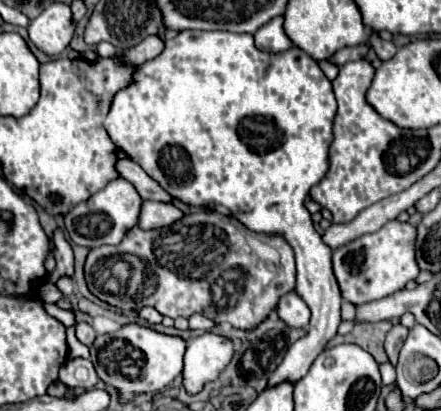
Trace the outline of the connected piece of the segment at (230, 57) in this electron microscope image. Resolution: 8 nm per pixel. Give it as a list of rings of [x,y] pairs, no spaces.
[[[181,30],[173,40],[165,40],[165,48],[159,56],[155,56],[153,60],[147,60],[143,64],[139,64],[133,70],[131,82],[129,86],[121,88],[111,102],[107,120],[105,120],[105,130],[111,138],[111,142],[125,154],[129,156],[133,162],[137,162],[155,182],[159,182],[159,186],[163,190],[167,190],[175,200],[187,204],[187,206],[199,206],[199,208],[209,208],[215,210],[219,214],[237,218],[243,226],[247,226],[251,232],[257,234],[267,234],[267,236],[283,236],[287,240],[287,244],[295,250],[295,260],[297,260],[297,294],[305,300],[305,304],[311,310],[311,322],[309,322],[309,332],[299,338],[297,342],[293,342],[293,346],[289,346],[283,362],[279,364],[279,368],[269,374],[267,378],[267,386],[277,386],[281,382],[297,382],[301,380],[307,372],[309,366],[313,364],[313,360],[325,350],[327,342],[337,334],[337,326],[341,322],[341,290],[337,286],[337,280],[333,276],[333,268],[331,268],[331,248],[323,242],[321,234],[315,230],[313,220],[309,210],[305,208],[305,198],[309,196],[309,190],[321,182],[321,178],[325,178],[325,174],[329,172],[329,146],[333,142],[333,118],[337,114],[337,102],[333,96],[333,88],[331,82],[327,80],[327,76],[323,74],[323,70],[319,68],[319,64],[305,54],[301,48],[293,46],[287,52],[281,54],[269,54],[263,52],[255,46],[253,42],[253,34],[229,34],[229,32],[201,32],[201,30]]]

